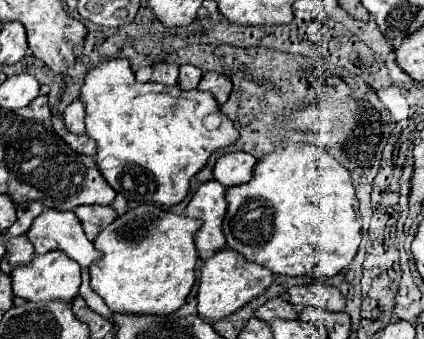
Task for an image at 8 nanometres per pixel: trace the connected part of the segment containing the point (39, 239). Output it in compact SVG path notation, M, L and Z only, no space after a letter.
M53 208L41 212L33 220L27 238L37 254L61 250L79 262L81 268L91 268L91 264L103 256L103 252L87 240L83 226L73 212L55 212Z

